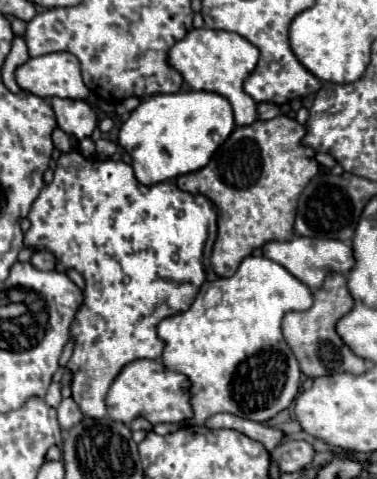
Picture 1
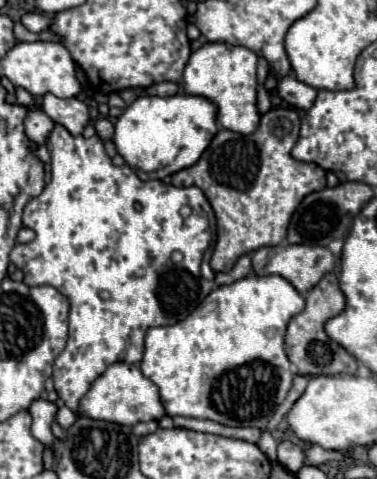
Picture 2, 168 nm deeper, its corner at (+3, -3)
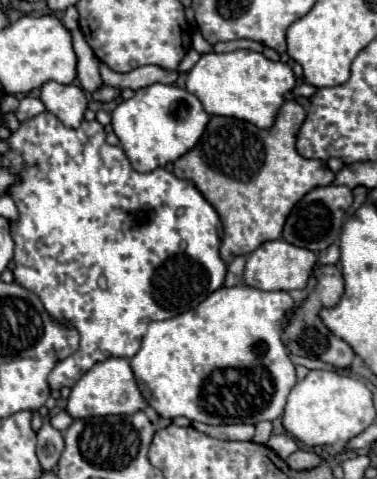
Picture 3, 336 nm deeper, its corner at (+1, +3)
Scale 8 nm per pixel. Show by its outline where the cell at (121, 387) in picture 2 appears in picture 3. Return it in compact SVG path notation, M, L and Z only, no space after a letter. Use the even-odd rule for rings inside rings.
M108 358L98 362L92 370L88 370L72 388L66 412L72 418L88 418L88 416L108 416L108 414L136 414L146 410L148 402L140 392L130 362L126 358Z

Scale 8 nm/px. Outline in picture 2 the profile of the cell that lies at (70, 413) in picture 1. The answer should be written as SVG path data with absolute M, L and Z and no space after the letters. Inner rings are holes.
M62 406L62 408L58 410L58 414L56 414L56 420L58 420L58 424L60 424L64 430L68 430L68 428L74 424L74 420L76 420L76 414L74 414L70 408Z

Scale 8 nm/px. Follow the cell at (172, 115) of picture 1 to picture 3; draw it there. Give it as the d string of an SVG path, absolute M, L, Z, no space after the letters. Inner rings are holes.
M152 84L134 92L130 100L118 104L112 112L112 128L118 136L132 168L136 172L152 172L176 162L180 156L190 152L208 126L210 116L202 108L202 102L176 84Z

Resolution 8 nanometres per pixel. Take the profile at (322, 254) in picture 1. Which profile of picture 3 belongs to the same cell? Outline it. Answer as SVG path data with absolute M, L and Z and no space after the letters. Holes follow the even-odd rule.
M274 240L274 242L264 242L248 256L244 278L246 284L252 284L254 288L260 290L288 290L288 292L302 290L314 266L316 266L316 254L312 250L288 244L286 240Z

